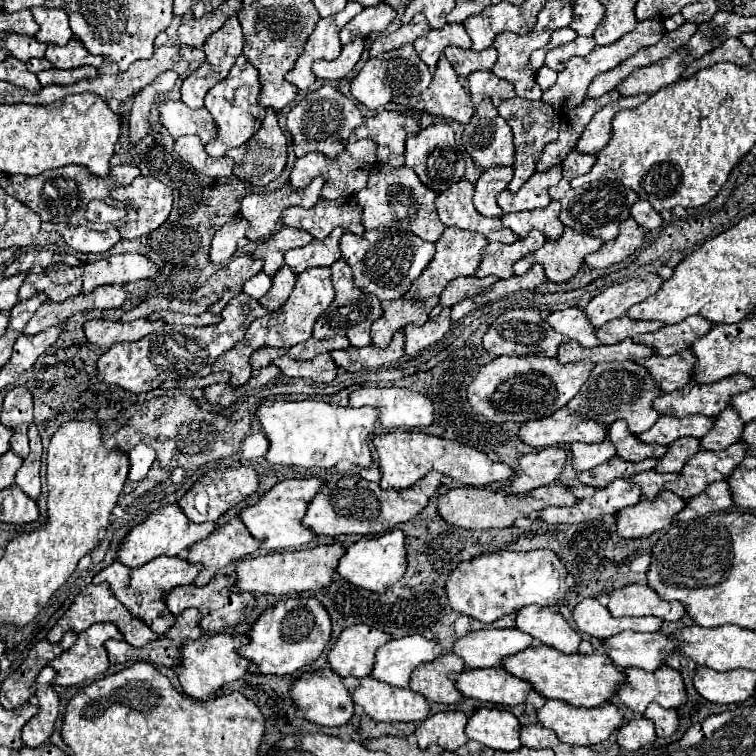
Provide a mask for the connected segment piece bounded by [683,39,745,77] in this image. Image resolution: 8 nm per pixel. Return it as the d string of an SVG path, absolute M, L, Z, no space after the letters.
M727 39L727 41L725 41L721 47L717 47L715 51L711 51L711 53L707 53L705 57L693 61L693 63L685 69L683 77L691 77L691 75L697 73L699 69L711 67L711 65L715 65L715 63L719 63L719 61L727 61L727 59L733 61L733 63L737 63L737 65L741 65L741 67L745 67L745 45L743 45L739 39Z

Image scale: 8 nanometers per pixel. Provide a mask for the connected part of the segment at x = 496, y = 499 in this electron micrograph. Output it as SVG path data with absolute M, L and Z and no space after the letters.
M559 483L539 487L539 489L529 491L525 495L513 495L513 493L503 493L503 491L495 493L495 491L477 489L477 487L455 487L437 499L437 513L449 525L457 525L457 527L471 529L471 531L481 531L481 529L493 529L493 527L495 529L509 527L515 519L535 515L537 511L551 507L551 505L553 507L567 507L567 505L575 505L575 503L577 503L577 499L569 493L569 489Z

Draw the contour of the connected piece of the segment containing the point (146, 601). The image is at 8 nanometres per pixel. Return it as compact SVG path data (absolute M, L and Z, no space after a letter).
M157 557L157 559L149 561L147 565L141 565L139 569L131 569L131 567L123 565L123 563L115 561L109 567L101 569L95 575L95 581L97 583L107 581L113 595L133 613L133 617L141 619L143 623L149 625L149 629L153 633L161 635L161 633L167 633L167 629L171 629L171 625L175 623L175 617L171 613L167 613L165 595L177 585L193 583L193 579L199 575L201 569L203 569L201 565L191 565L189 561L179 559L179 557Z

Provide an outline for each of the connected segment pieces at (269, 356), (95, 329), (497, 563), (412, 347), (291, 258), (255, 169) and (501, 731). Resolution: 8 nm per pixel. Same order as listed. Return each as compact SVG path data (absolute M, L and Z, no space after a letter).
M261 347L259 351L255 351L251 355L251 367L255 371L267 367L275 357L281 357L281 355L287 355L287 349L277 349L277 347Z
M93 319L83 325L87 341L93 345L99 345L103 351L111 349L113 345L121 341L139 341L147 333L155 331L163 321L149 321L139 319L133 323L121 323L121 321L105 321L105 319Z
M547 549L515 553L499 551L479 555L471 561L463 561L453 569L447 579L447 599L457 613L469 615L481 623L493 623L495 619L523 609L525 605L557 605L573 587L573 579L567 575L565 565L559 557Z
M443 309L439 313L439 317L435 319L429 319L425 325L407 325L403 329L405 333L405 353L409 357L415 357L421 349L437 343L451 327L451 321L449 321L449 315L451 311L449 309Z
M333 229L331 235L325 239L313 239L309 245L291 249L285 253L285 265L291 267L291 271L303 273L309 267L329 267L335 261L341 259L339 251L339 239L345 233L345 229Z
M267 109L267 115L261 123L261 129L241 147L227 151L225 155L233 157L233 173L241 179L259 179L267 185L285 169L287 163L287 139L277 125L277 115L273 109Z
M481 707L469 717L465 733L469 739L479 741L491 749L515 751L521 747L519 729L521 725L511 711Z

